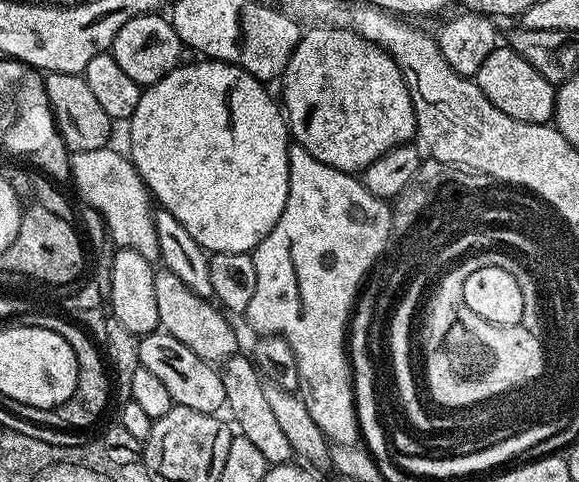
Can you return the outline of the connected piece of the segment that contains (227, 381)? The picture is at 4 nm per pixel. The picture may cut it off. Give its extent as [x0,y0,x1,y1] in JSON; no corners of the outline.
[220,352,295,466]

